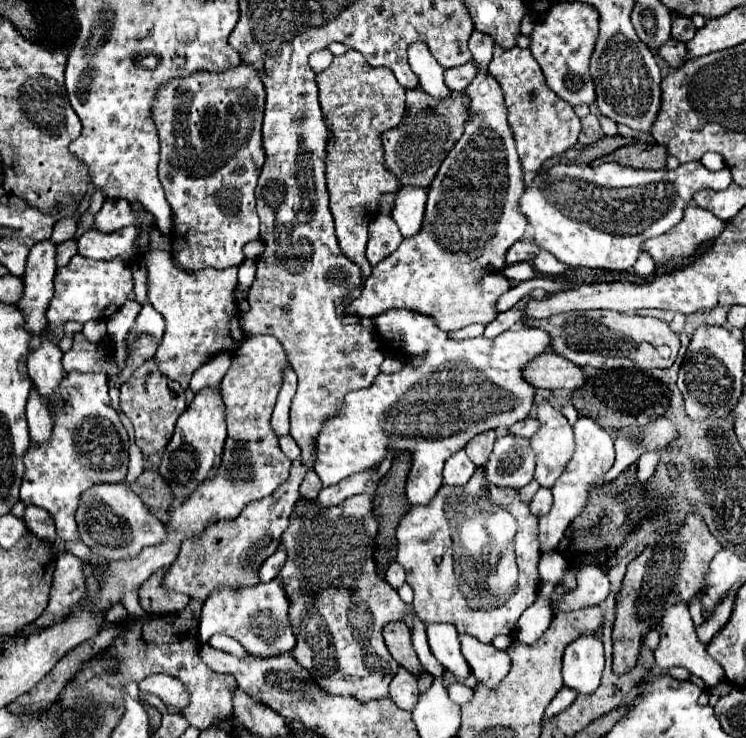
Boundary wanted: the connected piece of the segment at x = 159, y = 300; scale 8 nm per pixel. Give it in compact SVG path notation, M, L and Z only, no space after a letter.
M151 250L143 260L147 266L147 302L161 312L167 322L155 358L167 378L189 388L191 376L197 368L221 352L233 354L245 340L241 328L235 328L233 332L233 324L239 320L239 308L235 302L237 268L187 272L175 266L171 254L165 250Z

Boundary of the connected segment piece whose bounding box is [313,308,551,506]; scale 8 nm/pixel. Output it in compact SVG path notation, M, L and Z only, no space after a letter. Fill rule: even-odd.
M393 308L375 316L375 330L381 338L381 346L389 346L391 342L391 346L397 348L395 352L403 356L403 368L397 374L379 372L369 390L363 388L345 396L343 406L323 424L323 428L315 436L317 458L313 470L321 478L323 488L327 488L339 484L351 474L377 468L377 464L385 462L387 448L394 454L407 452L411 457L411 470L405 484L407 500L413 506L425 506L441 488L441 472L445 462L457 450L465 448L473 436L487 430L509 428L529 416L535 388L523 378L523 368L539 354L551 350L551 336L539 328L521 328L513 332L503 332L497 338L479 336L453 340L449 338L449 332L437 328L433 318L407 308ZM413 358L421 358L421 364L413 366ZM385 422L397 422L397 426L393 426L393 430L397 430L397 438L391 438L385 432Z

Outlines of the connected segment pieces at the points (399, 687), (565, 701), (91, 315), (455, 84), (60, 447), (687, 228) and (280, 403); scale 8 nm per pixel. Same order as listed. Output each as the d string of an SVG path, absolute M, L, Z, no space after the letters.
M399 668L397 676L391 680L389 698L399 708L403 708L407 712L413 710L413 706L417 704L417 698L419 698L419 690L417 690L417 680L413 678L411 672L407 672L405 668Z
M561 688L557 692L557 696L551 700L551 704L547 706L547 716L543 718L543 722L549 722L551 718L555 718L557 714L561 714L561 710L567 710L573 704L573 698L577 698L577 692L575 690Z
M77 254L65 268L57 270L55 296L47 310L49 328L53 328L53 334L57 338L63 338L63 324L67 320L75 320L81 324L89 320L103 320L107 318L107 310L109 316L113 316L125 304L131 292L133 292L133 278L131 278L129 264L121 260L97 262Z
M467 62L467 64L463 64L463 66L445 70L445 84L447 84L449 90L461 92L461 90L465 90L465 86L471 82L471 78L473 78L475 74L477 74L475 62Z
M67 372L59 386L59 398L63 406L57 408L55 402L49 402L49 410L53 414L53 432L49 442L45 444L31 444L29 452L25 452L25 476L21 484L21 502L25 506L39 506L47 510L55 522L57 540L79 542L75 512L81 500L81 494L95 486L97 482L125 482L127 464L129 464L129 436L125 426L119 420L119 414L111 408L109 392L107 392L107 374L105 372Z
M689 204L687 210L685 210L685 216L681 220L681 224L673 226L669 232L657 236L657 238L651 238L651 240L645 240L643 242L643 252L649 252L649 256L653 258L653 262L661 268L667 268L667 270L675 270L675 268L681 268L681 266L687 266L689 260L697 254L699 246L703 246L705 242L711 242L715 240L721 232L725 230L725 222L719 220L717 216L713 216L709 210L705 208L699 208L695 204Z
M289 368L289 372L285 374L283 388L279 392L277 404L275 404L275 410L273 410L273 418L271 418L271 424L273 424L273 430L275 430L277 436L287 436L289 434L289 406L291 406L296 389L297 375Z

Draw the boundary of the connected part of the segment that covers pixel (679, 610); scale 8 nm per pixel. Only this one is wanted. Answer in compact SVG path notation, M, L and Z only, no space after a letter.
M675 604L669 606L665 610L665 614L661 616L661 640L659 646L655 648L655 664L661 668L661 672L667 672L673 666L681 666L687 668L693 676L699 676L705 686L715 686L719 682L725 682L725 674L721 670L721 666L717 666L717 662L713 662L713 658L705 652L705 646L699 642L697 634L695 634L695 624L691 620L689 608L685 604Z

